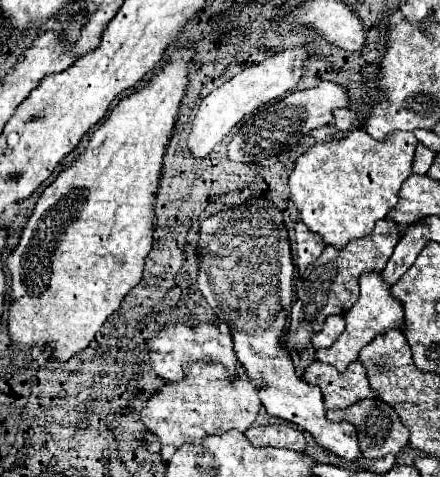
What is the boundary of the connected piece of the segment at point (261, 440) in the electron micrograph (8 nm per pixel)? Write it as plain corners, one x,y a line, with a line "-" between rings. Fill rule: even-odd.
285,423
249,429
245,437
253,447
281,447
281,449
293,449
293,451
305,449
303,433

